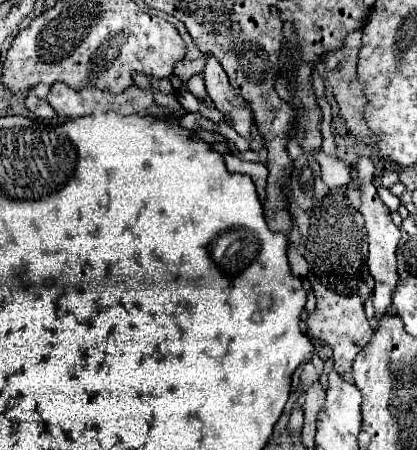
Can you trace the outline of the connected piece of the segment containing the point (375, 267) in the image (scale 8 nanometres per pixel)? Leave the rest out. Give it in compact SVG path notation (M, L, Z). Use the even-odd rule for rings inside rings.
M361 158L359 164L357 164L357 172L359 172L359 178L363 182L363 186L361 186L363 204L361 204L359 212L365 218L365 228L367 228L367 234L369 234L369 258L367 258L367 264L369 264L371 276L375 278L373 308L375 308L375 318L379 320L381 316L391 312L391 304L393 304L391 296L393 296L393 290L395 290L395 286L399 282L395 250L397 250L397 244L401 240L401 230L397 226L393 226L391 216L389 216L389 208L377 196L377 188L373 186L373 162L369 158Z

